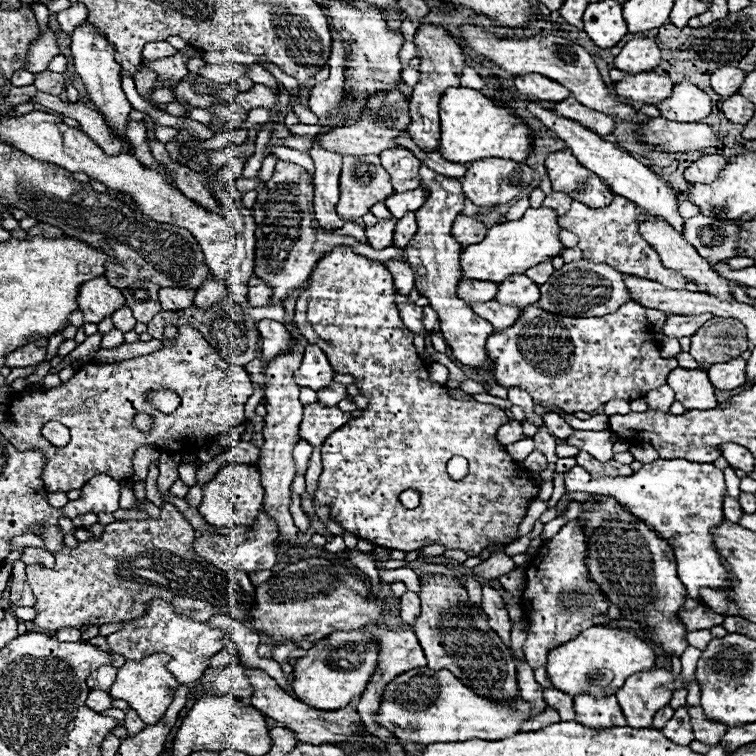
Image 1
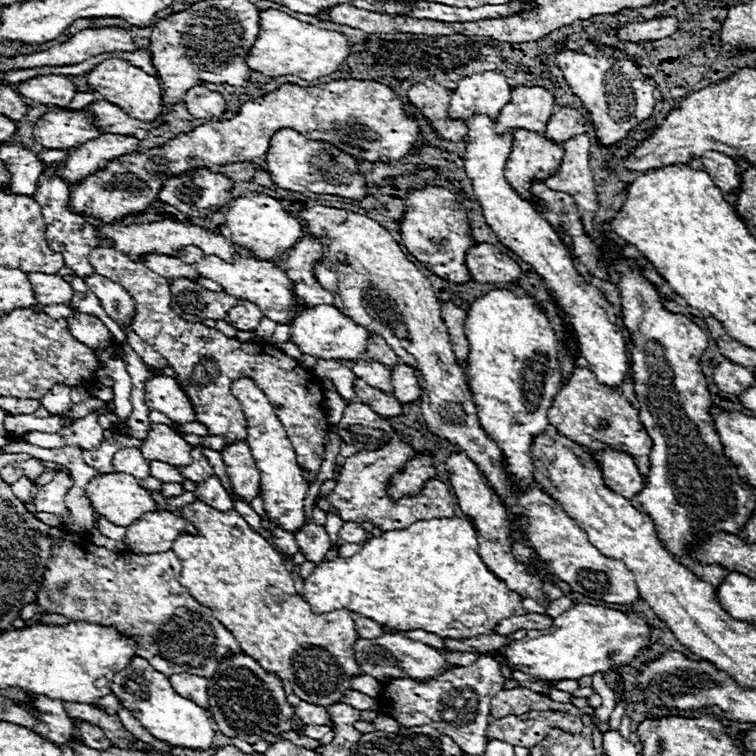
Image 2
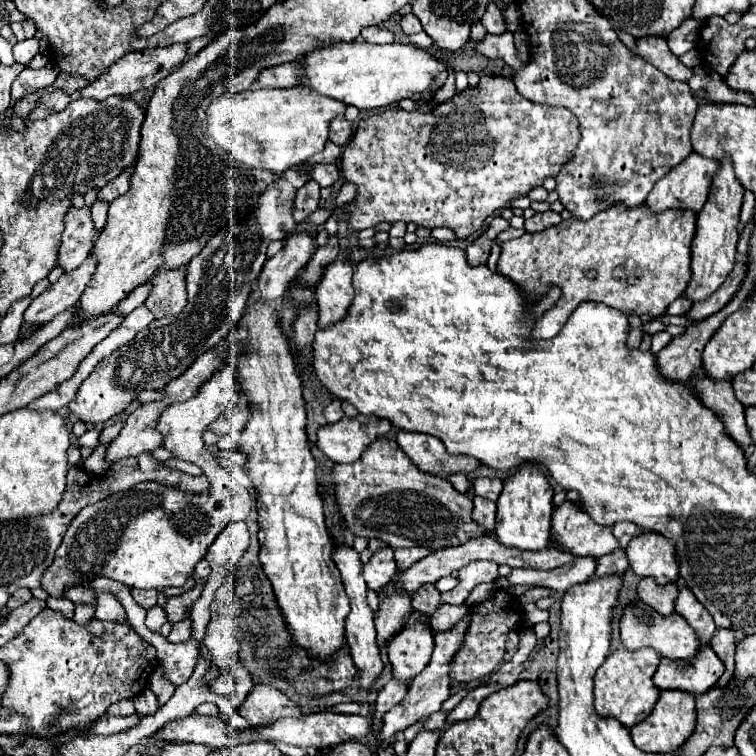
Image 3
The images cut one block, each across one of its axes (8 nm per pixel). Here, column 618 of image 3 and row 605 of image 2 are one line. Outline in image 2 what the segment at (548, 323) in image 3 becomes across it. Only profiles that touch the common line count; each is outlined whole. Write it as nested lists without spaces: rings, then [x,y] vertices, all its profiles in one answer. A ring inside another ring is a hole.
[[[196,500],[180,512],[198,530],[198,536],[180,534],[172,546],[182,562],[180,582],[234,634],[242,650],[264,670],[294,682],[294,694],[304,702],[330,706],[344,690],[350,690],[350,678],[362,672],[354,660],[352,644],[358,634],[350,612],[314,614],[310,604],[296,594],[284,558],[236,510],[220,512]]]

